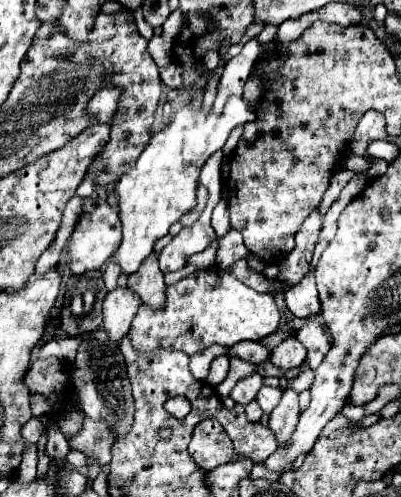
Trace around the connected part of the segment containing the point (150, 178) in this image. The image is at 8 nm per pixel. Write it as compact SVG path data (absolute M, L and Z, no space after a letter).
M229 96L223 114L215 114L213 110L195 110L191 100L187 100L177 104L171 122L151 136L151 142L145 146L135 166L115 184L119 196L119 218L123 222L123 240L111 260L117 262L125 274L135 272L147 254L153 252L155 240L165 236L169 226L195 206L195 188L201 164L213 152L223 148L235 126L255 120L255 108L257 104L249 104L243 96Z

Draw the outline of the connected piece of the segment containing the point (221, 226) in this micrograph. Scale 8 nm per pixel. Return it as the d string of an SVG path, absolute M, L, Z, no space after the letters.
M221 199L214 208L211 224L218 237L224 236L231 228L227 200Z

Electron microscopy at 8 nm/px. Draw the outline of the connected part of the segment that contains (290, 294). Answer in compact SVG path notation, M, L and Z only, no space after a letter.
M307 274L299 284L293 284L285 292L285 302L287 302L287 308L299 318L315 316L321 308L317 288L315 288L315 276Z

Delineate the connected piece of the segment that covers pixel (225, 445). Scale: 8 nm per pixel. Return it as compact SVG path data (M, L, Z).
M205 418L195 426L189 442L189 454L205 472L217 468L219 464L239 460L231 438L227 436L227 432L223 432L223 426L215 418Z

